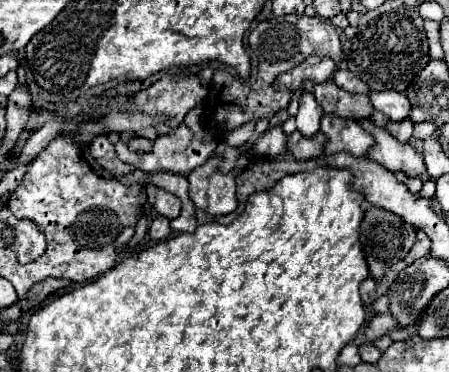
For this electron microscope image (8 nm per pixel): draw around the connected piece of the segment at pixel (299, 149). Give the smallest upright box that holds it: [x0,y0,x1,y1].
[288,132,324,160]

